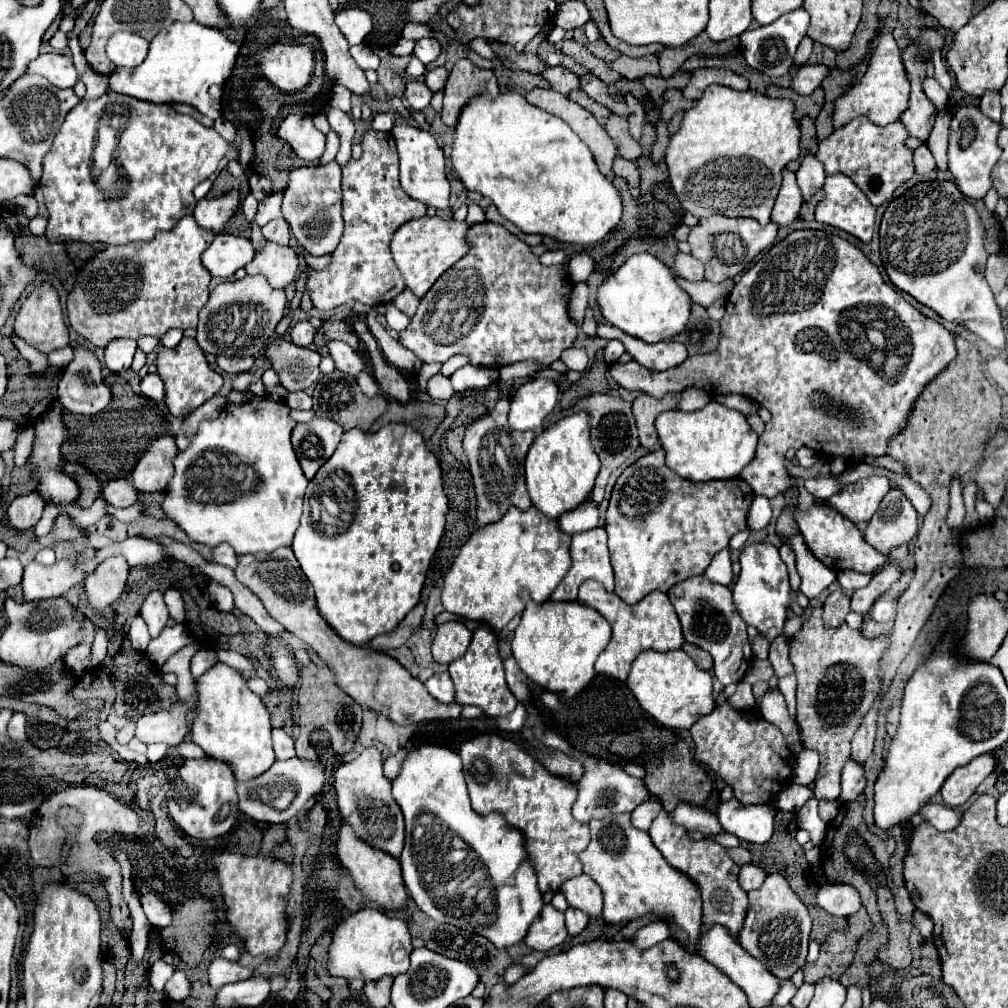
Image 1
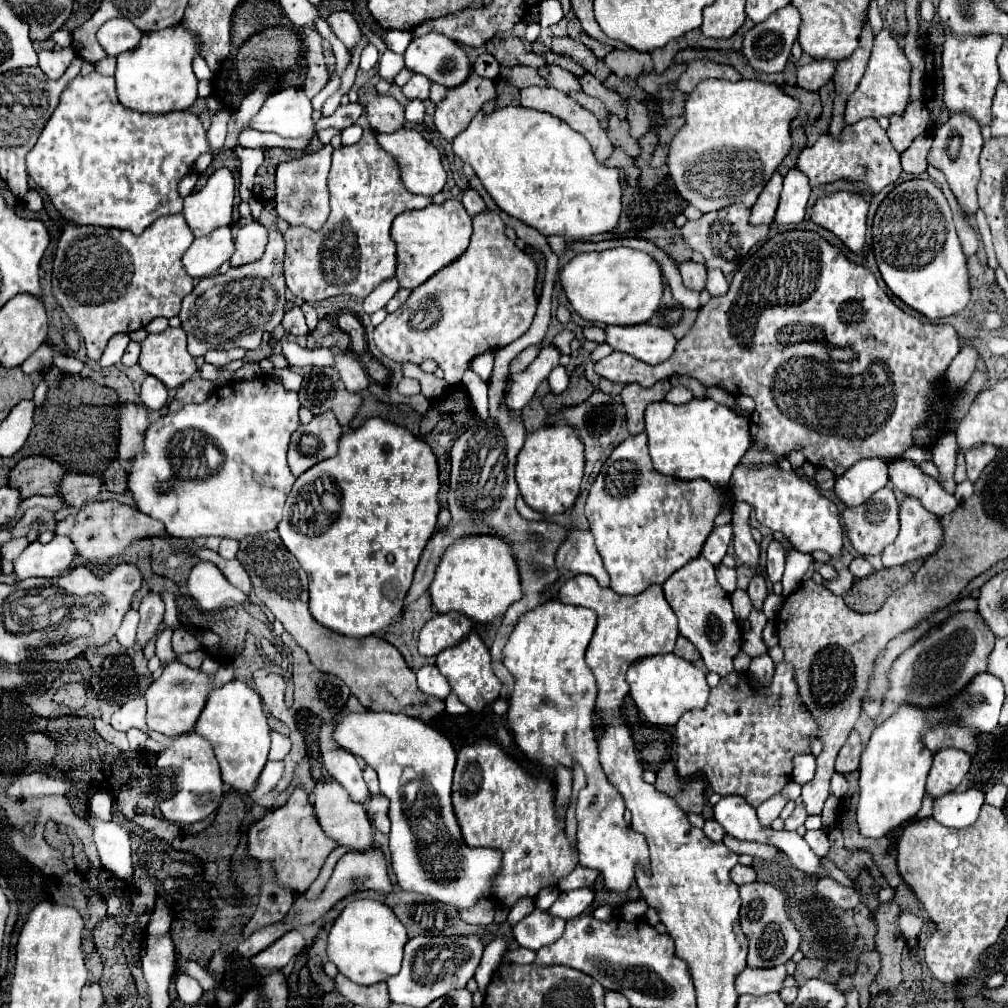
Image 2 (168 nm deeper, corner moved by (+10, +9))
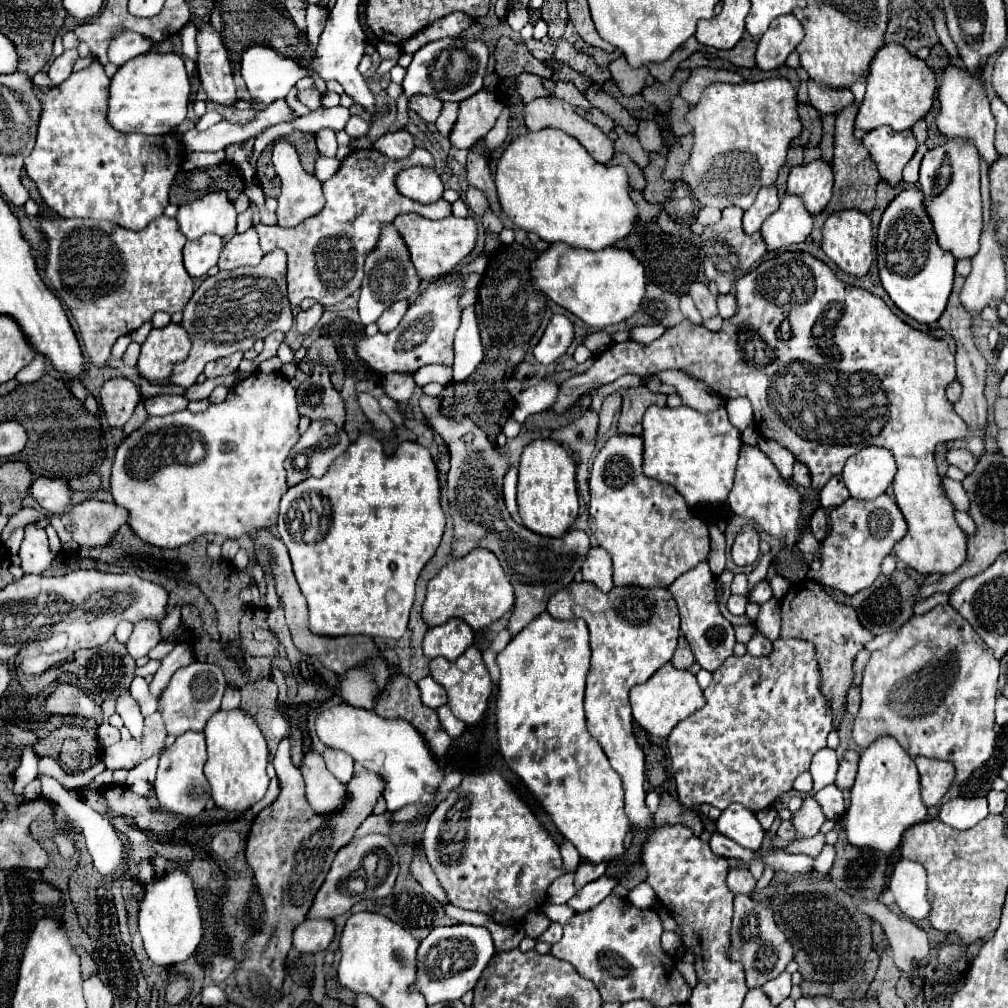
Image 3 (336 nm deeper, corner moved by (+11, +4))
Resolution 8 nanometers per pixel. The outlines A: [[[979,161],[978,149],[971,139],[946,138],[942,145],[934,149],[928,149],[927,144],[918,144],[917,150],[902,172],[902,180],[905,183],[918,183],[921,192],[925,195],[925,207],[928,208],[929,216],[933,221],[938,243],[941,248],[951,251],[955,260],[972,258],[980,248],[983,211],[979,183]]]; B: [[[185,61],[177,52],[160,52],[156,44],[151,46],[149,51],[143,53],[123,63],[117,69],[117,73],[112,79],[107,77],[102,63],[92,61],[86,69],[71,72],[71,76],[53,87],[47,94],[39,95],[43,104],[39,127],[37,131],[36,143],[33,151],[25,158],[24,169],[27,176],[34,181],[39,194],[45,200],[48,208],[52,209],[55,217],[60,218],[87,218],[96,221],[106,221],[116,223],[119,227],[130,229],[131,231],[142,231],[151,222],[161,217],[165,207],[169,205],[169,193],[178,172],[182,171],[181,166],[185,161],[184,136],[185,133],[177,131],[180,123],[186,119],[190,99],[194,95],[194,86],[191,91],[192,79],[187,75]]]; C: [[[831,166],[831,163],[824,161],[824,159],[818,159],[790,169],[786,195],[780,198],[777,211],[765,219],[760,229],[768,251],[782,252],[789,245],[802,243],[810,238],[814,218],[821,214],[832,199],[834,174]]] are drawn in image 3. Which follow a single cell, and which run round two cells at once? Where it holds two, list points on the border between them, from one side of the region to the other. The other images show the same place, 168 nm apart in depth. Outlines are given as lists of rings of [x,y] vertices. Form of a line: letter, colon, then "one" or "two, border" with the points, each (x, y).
A: two, border (928, 149), (920, 162), (918, 182)
B: two, border (110, 79), (106, 115), (118, 130), (144, 134), (163, 134), (176, 130)
C: two, border (787, 192), (796, 194), (804, 207), (814, 217)

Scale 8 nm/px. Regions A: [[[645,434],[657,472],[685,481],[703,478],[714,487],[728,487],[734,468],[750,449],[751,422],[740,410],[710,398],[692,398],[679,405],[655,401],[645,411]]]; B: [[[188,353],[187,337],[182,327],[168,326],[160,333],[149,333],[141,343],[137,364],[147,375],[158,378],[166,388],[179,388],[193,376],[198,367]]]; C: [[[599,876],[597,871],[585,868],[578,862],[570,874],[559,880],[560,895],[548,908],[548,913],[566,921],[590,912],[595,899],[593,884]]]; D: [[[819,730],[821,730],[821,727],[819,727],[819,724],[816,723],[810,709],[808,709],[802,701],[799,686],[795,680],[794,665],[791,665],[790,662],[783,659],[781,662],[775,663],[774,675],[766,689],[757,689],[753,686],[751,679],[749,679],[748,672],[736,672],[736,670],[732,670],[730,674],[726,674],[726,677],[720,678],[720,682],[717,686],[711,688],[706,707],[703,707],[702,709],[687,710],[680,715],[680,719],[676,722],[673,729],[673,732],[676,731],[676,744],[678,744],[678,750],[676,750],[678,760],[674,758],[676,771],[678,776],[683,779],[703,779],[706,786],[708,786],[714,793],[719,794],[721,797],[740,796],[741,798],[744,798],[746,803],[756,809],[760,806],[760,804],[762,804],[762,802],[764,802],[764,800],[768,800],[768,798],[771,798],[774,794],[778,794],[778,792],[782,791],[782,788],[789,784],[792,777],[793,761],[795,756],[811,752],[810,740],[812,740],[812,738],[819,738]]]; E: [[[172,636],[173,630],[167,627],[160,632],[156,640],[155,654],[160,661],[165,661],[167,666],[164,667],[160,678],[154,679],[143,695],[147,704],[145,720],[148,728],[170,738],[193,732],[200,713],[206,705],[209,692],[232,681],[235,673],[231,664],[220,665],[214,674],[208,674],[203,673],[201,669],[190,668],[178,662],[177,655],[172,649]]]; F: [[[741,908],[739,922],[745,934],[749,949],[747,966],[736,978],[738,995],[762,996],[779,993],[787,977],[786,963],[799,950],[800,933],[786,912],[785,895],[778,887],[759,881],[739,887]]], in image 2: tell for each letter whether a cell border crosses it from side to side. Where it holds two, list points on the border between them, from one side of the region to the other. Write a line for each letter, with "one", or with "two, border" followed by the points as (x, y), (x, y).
A: one
B: one
C: two, border (592, 886), (584, 885), (575, 889), (560, 890)
D: one
E: one
F: two, border (747, 965), (755, 968), (784, 965)

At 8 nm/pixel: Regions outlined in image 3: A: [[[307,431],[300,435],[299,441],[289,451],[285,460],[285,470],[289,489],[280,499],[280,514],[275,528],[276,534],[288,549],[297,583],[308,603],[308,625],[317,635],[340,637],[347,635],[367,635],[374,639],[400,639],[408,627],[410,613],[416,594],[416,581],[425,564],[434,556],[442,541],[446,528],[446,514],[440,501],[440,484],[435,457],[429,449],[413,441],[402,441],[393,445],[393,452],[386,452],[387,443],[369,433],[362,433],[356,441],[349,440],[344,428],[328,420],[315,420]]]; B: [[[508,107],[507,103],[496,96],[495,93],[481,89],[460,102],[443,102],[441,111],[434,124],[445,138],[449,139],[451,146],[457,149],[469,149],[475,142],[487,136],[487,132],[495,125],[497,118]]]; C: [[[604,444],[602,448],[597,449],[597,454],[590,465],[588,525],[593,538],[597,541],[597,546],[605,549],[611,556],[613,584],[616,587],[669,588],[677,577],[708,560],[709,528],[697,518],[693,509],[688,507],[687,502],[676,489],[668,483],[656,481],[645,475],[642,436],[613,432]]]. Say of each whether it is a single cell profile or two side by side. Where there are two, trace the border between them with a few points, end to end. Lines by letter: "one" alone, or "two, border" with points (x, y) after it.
A: two, border (351, 441), (344, 452), (320, 477), (309, 476), (289, 486)
B: two, border (458, 102), (456, 118), (448, 132), (448, 137)
C: one

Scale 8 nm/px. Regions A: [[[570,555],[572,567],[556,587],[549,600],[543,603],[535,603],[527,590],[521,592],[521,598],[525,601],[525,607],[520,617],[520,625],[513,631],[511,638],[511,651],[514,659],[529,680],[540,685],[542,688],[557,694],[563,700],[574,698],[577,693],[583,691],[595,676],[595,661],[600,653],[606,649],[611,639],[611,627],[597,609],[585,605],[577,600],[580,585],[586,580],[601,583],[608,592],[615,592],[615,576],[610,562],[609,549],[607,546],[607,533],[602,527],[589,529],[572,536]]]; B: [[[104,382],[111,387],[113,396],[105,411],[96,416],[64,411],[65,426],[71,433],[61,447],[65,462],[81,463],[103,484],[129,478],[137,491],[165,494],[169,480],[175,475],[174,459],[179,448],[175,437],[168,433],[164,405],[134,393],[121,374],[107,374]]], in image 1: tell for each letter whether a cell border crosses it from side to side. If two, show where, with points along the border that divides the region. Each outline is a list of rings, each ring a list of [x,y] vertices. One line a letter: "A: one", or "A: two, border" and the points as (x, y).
A: two, border (549, 600), (563, 600), (576, 600)
B: two, border (168, 433), (156, 438), (147, 447), (135, 463), (130, 473), (130, 478)

